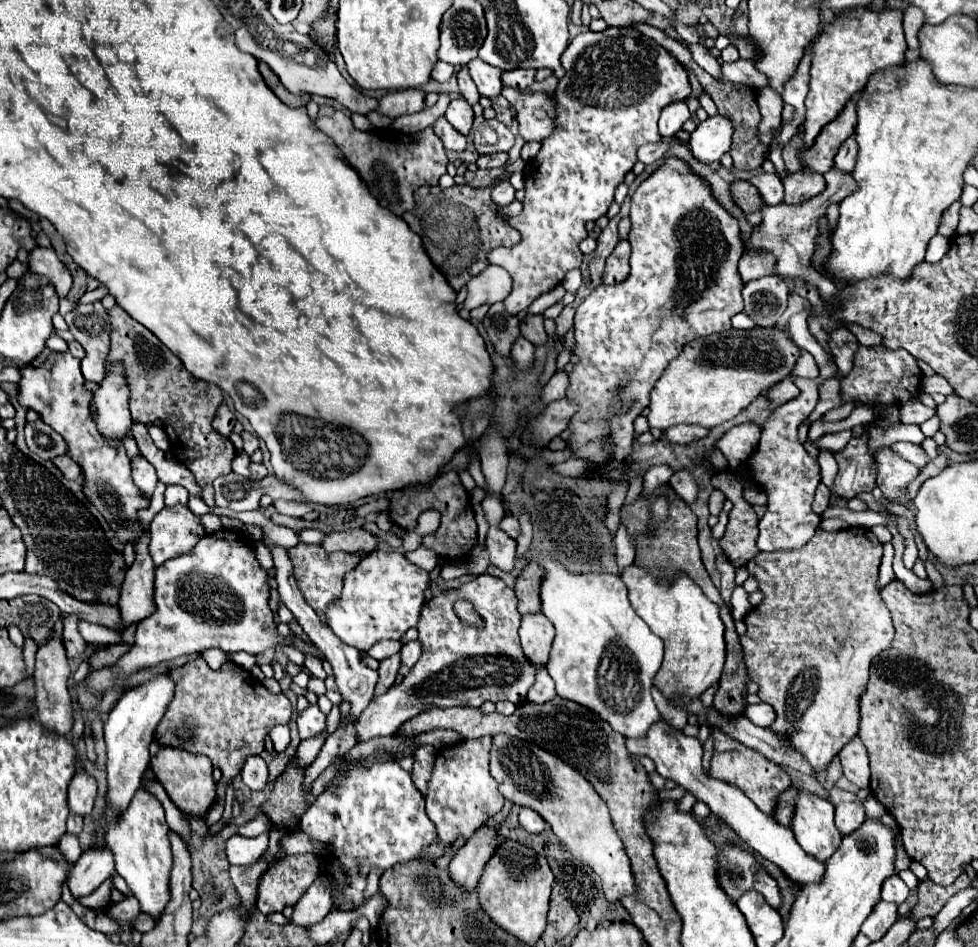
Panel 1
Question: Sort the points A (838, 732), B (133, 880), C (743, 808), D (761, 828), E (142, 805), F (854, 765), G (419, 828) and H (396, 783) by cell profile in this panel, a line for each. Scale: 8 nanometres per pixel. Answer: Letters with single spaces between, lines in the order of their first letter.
A
B E
C D
F
G H

